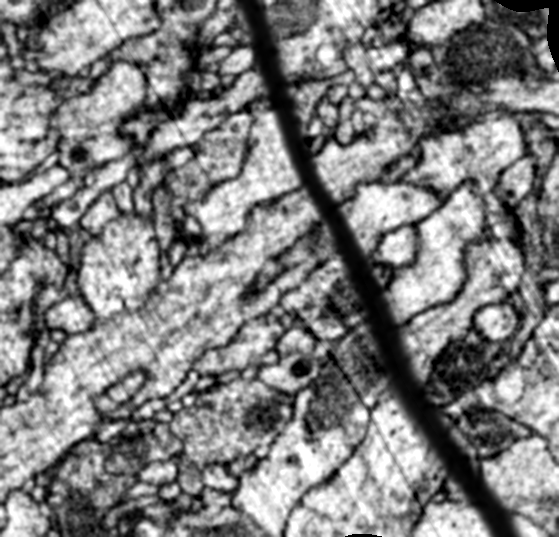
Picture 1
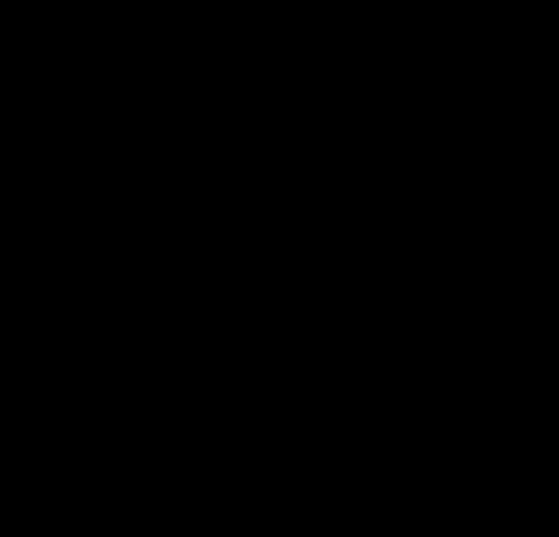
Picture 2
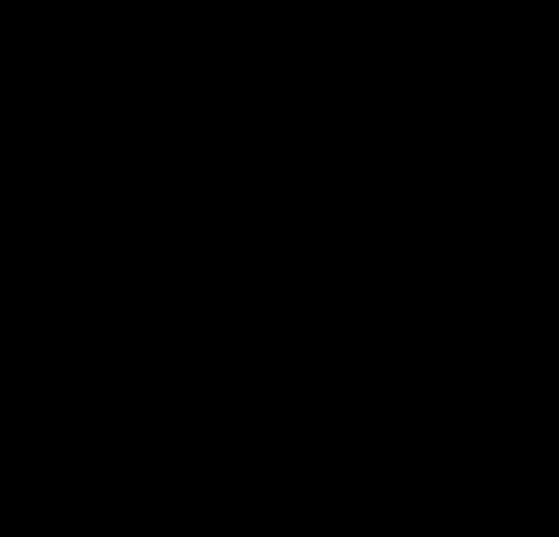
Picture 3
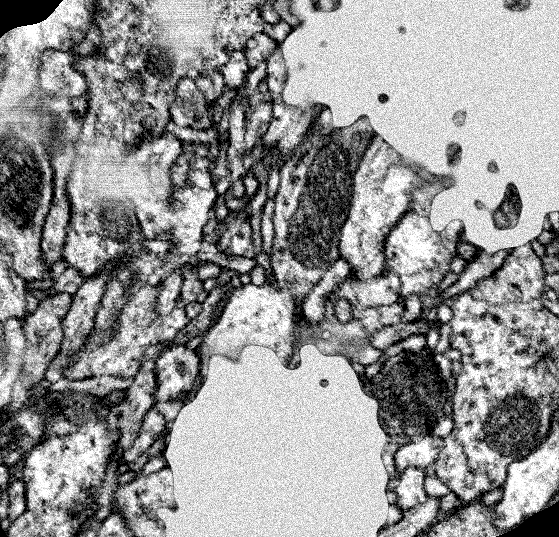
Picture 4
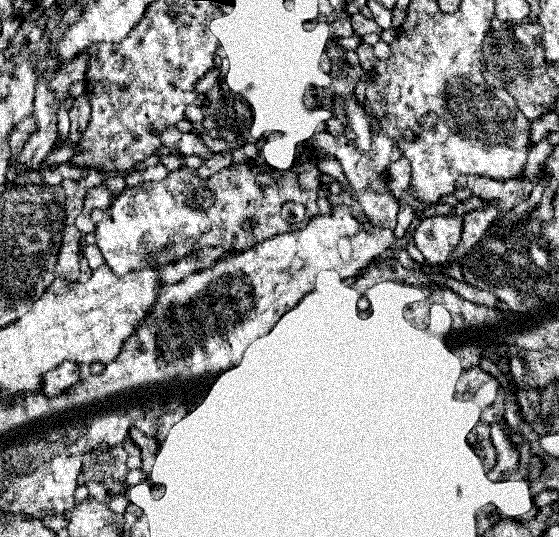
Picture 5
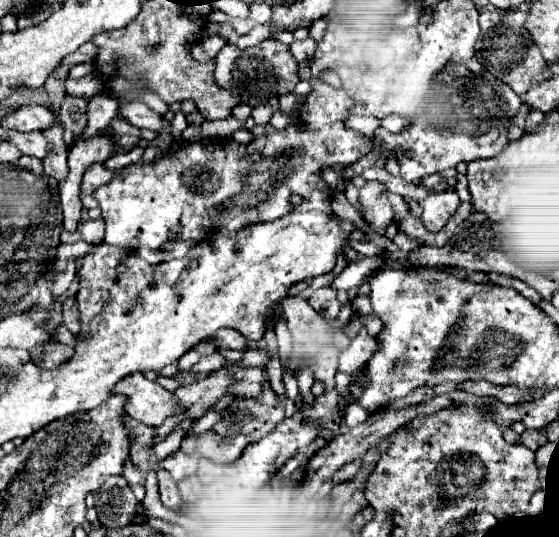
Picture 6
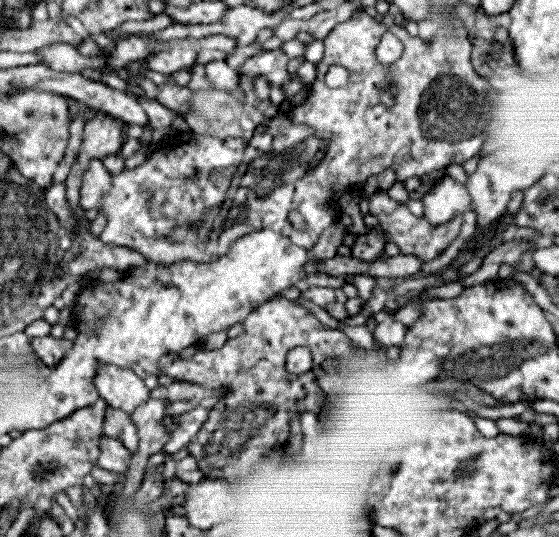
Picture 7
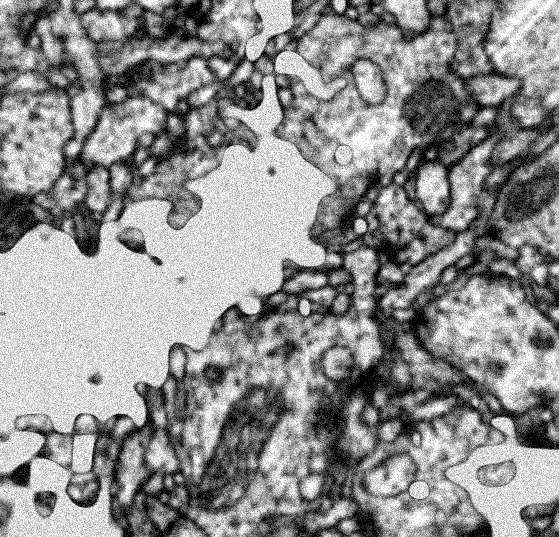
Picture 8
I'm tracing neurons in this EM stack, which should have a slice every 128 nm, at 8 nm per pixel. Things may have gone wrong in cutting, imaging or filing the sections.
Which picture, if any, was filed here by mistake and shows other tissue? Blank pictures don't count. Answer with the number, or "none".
none

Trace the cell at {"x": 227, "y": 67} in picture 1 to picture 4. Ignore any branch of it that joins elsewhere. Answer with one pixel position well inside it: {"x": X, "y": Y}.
{"x": 422, "y": 453}

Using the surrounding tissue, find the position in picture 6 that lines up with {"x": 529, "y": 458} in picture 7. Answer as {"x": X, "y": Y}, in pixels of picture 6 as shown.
{"x": 529, "y": 456}

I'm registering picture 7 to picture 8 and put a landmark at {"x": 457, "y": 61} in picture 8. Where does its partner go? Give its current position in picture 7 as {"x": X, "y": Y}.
{"x": 467, "y": 71}

